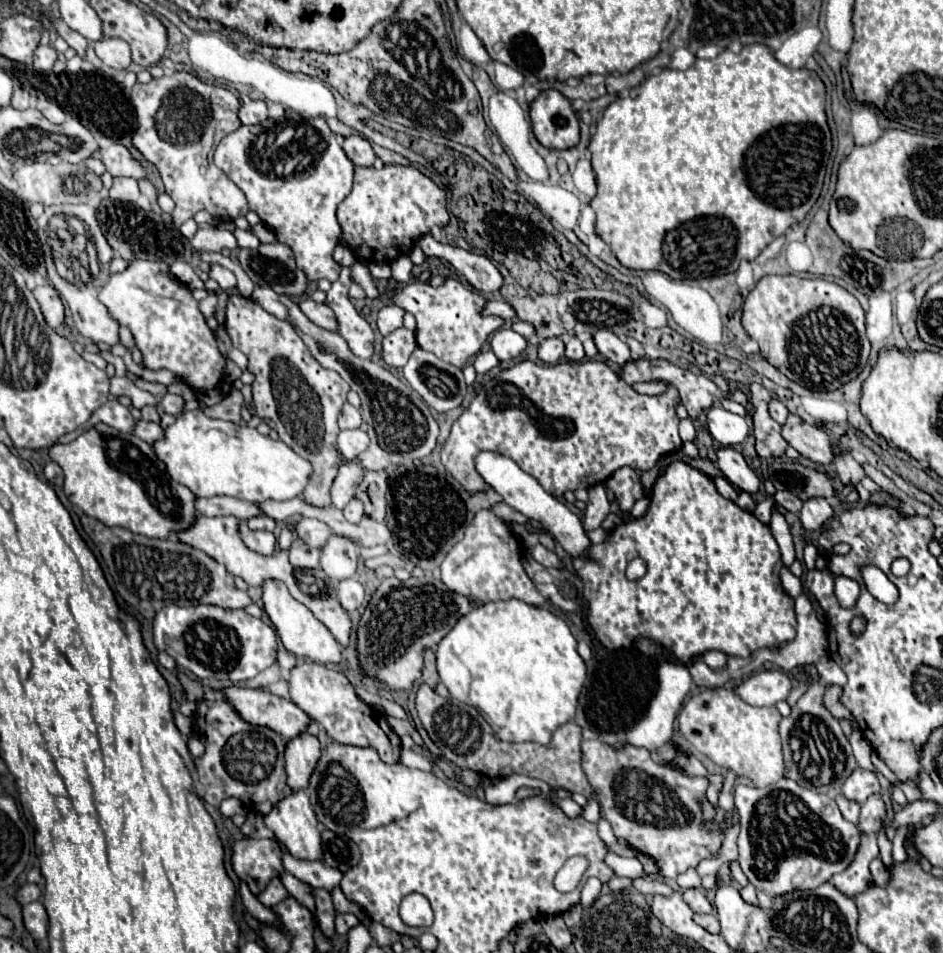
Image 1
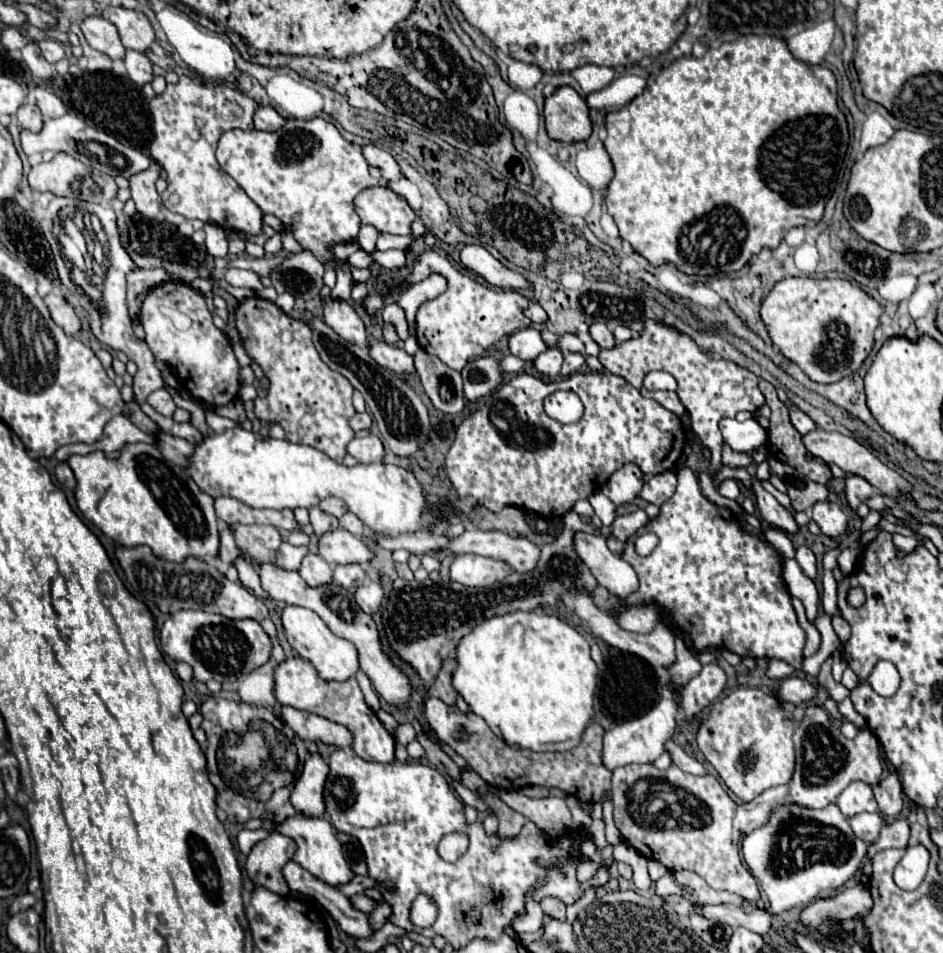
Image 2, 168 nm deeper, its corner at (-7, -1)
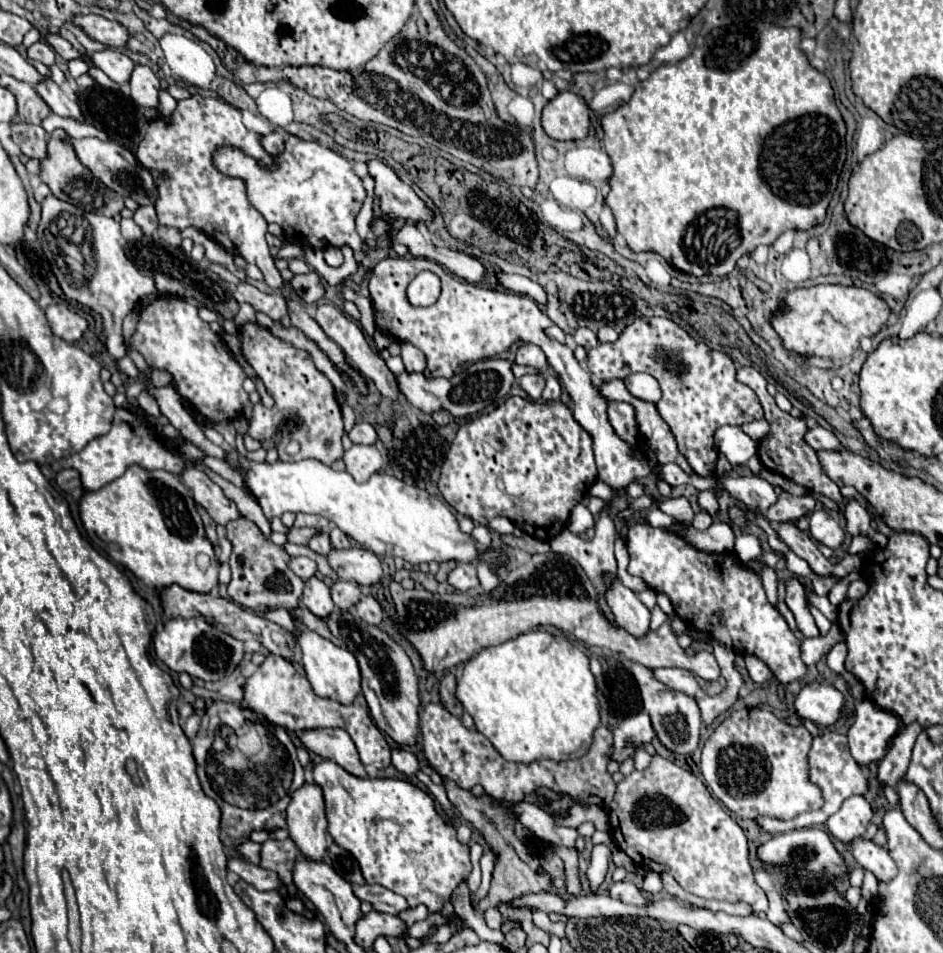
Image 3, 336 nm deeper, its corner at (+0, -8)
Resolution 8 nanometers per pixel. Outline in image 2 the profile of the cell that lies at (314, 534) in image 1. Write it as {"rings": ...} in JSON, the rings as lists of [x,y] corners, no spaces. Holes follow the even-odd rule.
{"rings":[[[338,527],[336,531],[328,531],[318,537],[318,551],[320,557],[330,565],[344,565],[344,563],[366,563],[372,559],[370,549],[364,541],[354,537],[352,533]]]}

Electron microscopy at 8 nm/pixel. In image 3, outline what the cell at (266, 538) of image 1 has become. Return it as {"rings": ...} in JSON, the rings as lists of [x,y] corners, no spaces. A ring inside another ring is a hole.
{"rings":[[[305,556],[291,558],[291,570],[303,580],[309,580],[309,578],[317,576],[317,564],[311,558],[305,558]]]}

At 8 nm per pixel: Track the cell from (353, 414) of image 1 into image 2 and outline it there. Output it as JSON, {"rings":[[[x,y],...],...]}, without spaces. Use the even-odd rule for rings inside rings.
{"rings":[[[356,413],[356,415],[350,419],[350,427],[352,427],[356,433],[362,431],[362,429],[370,429],[370,425],[372,425],[372,419],[370,419],[368,413]]]}

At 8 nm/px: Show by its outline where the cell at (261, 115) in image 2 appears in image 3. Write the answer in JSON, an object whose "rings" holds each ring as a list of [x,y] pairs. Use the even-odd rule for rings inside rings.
{"rings":[[[271,132],[271,134],[263,136],[261,144],[263,144],[263,148],[265,148],[271,156],[277,156],[277,154],[281,154],[281,150],[285,150],[285,140],[283,140],[283,136],[281,136],[279,132]]]}

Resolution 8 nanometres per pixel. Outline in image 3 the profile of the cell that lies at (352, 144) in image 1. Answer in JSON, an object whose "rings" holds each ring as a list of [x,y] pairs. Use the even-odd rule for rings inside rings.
{"rings":[[[379,158],[369,160],[369,174],[375,180],[375,196],[381,202],[381,210],[389,220],[405,220],[411,224],[431,222],[433,210],[413,192],[409,184],[397,178],[397,174]]]}

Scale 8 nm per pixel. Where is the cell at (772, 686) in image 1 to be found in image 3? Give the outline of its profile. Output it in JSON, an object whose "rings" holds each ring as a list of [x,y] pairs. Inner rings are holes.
{"rings":[[[809,682],[795,698],[795,710],[801,718],[815,722],[817,726],[831,726],[845,716],[847,696],[831,684]]]}

